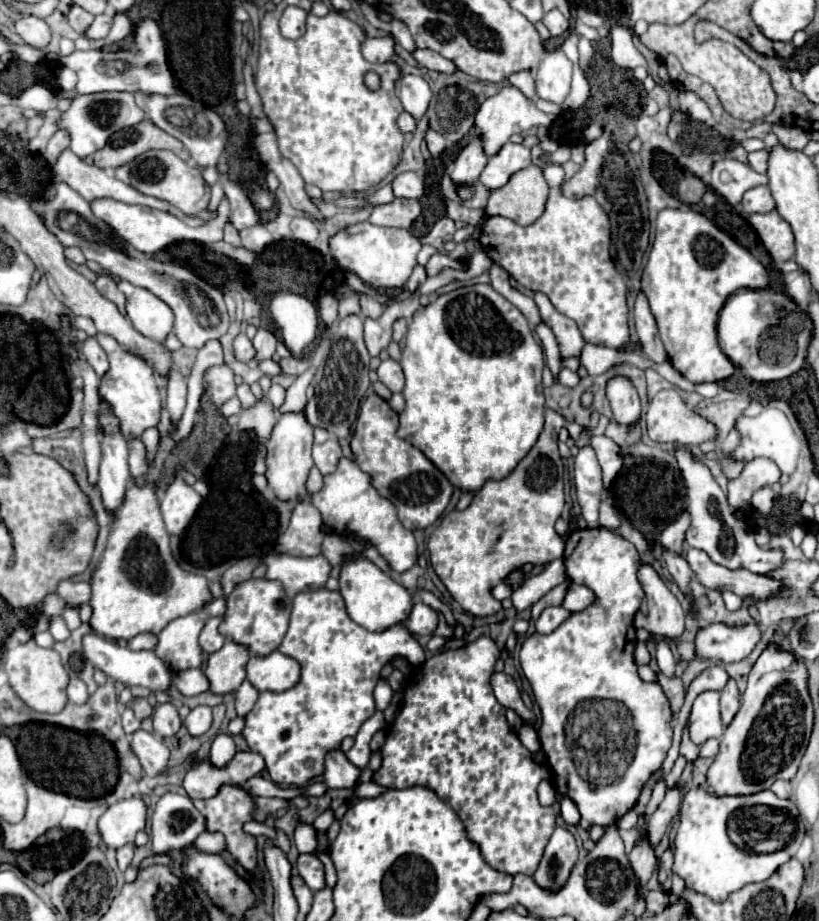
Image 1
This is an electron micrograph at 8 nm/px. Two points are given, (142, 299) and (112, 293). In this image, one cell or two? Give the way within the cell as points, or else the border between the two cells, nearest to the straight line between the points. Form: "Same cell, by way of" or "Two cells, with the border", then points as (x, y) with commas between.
Two cells, with the border (118, 280), (117, 285), (119, 286), (119, 289), (125, 294), (126, 297), (125, 315)

